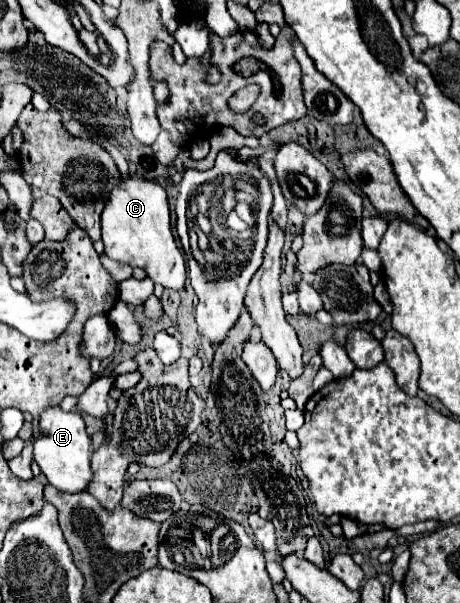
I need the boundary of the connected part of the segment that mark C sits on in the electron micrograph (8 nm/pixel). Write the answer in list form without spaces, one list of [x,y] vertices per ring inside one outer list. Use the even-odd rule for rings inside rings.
[[[135,172],[121,176],[121,182],[113,186],[101,212],[101,234],[105,256],[111,260],[143,268],[147,278],[171,290],[181,290],[185,286],[185,254],[173,240],[167,194],[157,182],[139,178]]]

